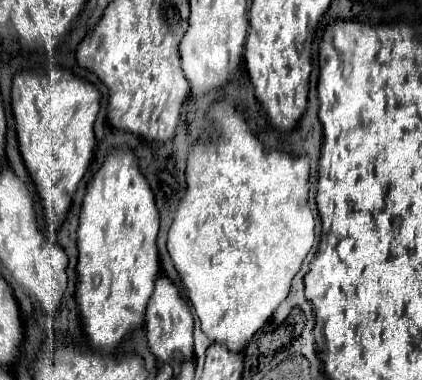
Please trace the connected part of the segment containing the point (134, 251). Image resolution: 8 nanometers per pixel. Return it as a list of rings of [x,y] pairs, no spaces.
[[[113,147],[105,155],[101,167],[95,171],[91,181],[87,183],[87,191],[85,191],[81,213],[79,213],[79,229],[77,229],[79,315],[85,325],[89,343],[103,353],[109,353],[111,349],[115,349],[131,329],[143,323],[145,307],[151,297],[153,283],[161,271],[159,251],[157,251],[157,231],[159,231],[159,211],[151,195],[151,189],[143,173],[139,171],[135,153],[127,147]]]

